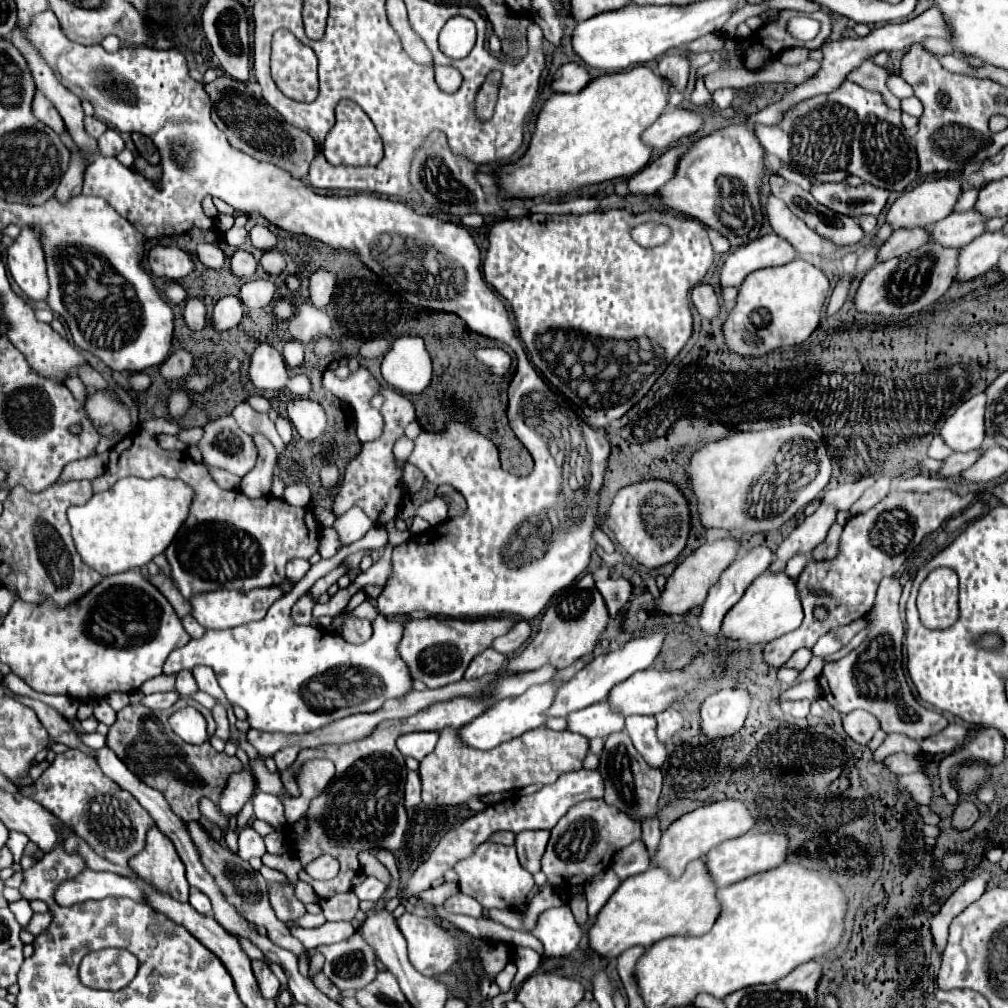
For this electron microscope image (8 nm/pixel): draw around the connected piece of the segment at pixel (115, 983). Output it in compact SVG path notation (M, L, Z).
M101 949L83 957L79 979L91 989L119 991L137 973L137 959L125 949Z

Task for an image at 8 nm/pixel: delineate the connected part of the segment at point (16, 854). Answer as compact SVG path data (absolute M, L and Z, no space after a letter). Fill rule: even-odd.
M11 831L11 833L9 833L7 847L11 849L15 863L19 863L19 859L21 859L21 853L23 853L23 849L25 849L25 845L27 845L27 843L29 843L29 839L27 839L25 835L21 835L21 833L15 833L15 831Z

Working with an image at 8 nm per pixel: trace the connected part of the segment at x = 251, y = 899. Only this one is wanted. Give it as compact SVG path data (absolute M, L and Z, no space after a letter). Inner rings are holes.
M193 821L193 823L187 823L187 827L189 827L189 833L191 833L193 843L197 845L197 849L199 849L199 853L201 853L201 861L205 863L205 867L209 867L209 873L215 877L217 885L221 887L221 891L225 893L225 897L229 899L229 903L233 903L233 905L237 907L237 911L241 911L241 915L243 915L249 923L253 923L253 925L257 925L257 927L265 927L269 939L271 939L275 945L279 945L279 947L283 947L283 949L289 949L289 951L293 951L295 955L305 953L303 945L289 933L287 925L275 917L275 913L273 913L273 909L271 909L271 905L269 905L267 881L261 877L261 873L253 871L247 861L239 859L239 855L231 853L223 843L215 843L215 841L203 831L203 827L201 827L199 823Z

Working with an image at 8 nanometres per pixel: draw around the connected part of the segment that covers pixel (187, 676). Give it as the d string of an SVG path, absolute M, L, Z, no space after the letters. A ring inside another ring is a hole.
M179 671L179 673L177 673L175 689L177 689L179 695L185 695L185 697L189 697L191 693L197 691L197 685L195 685L195 679L193 679L191 671Z

